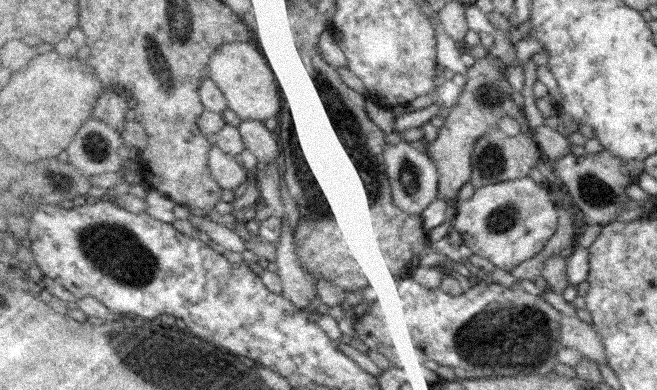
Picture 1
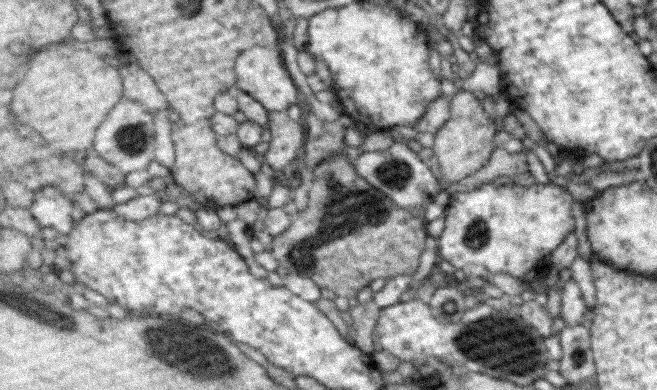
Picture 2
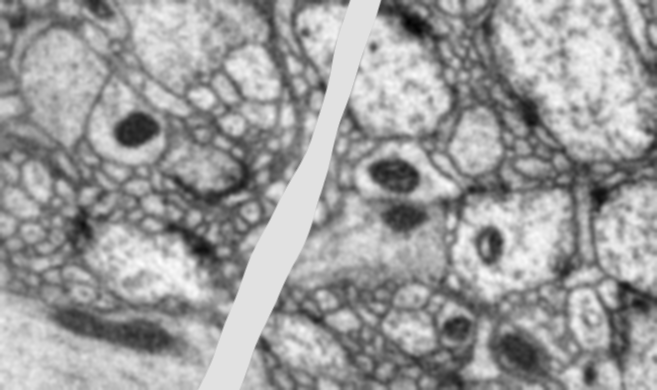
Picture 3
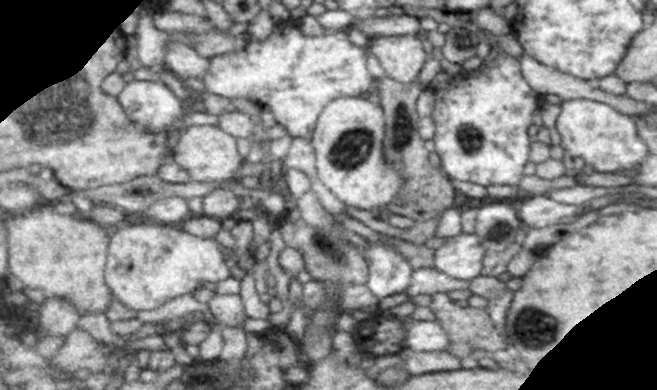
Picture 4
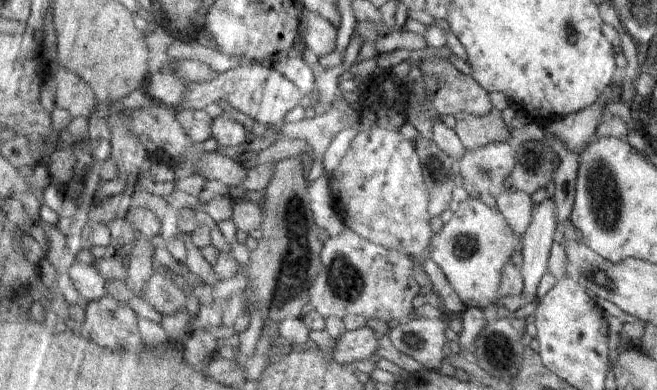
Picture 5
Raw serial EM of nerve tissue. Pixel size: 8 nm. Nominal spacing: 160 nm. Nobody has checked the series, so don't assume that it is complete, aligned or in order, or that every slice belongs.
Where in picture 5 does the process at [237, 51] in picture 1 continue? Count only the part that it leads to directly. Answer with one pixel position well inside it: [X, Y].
[262, 93]

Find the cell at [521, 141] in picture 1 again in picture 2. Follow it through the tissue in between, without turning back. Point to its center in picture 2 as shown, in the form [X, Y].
[503, 164]

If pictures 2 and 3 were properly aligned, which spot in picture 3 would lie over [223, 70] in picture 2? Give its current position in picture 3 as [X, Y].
[208, 63]

